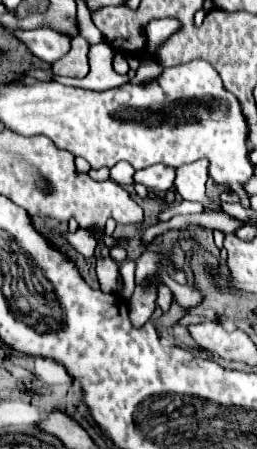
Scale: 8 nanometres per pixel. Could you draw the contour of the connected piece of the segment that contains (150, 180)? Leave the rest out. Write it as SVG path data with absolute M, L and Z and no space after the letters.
M153 165L147 169L141 169L135 173L135 183L145 185L147 189L157 189L157 191L169 191L175 181L175 167L167 165Z

